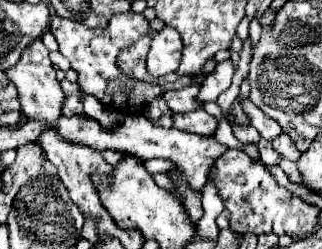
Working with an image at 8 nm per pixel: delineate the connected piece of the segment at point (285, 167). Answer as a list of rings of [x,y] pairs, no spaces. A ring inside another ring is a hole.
[[[282,157],[282,161],[278,163],[278,167],[290,177],[290,181],[294,181],[294,183],[302,183],[302,181],[300,181],[300,173],[298,173],[296,163],[292,163],[292,161],[288,161],[288,159]]]

